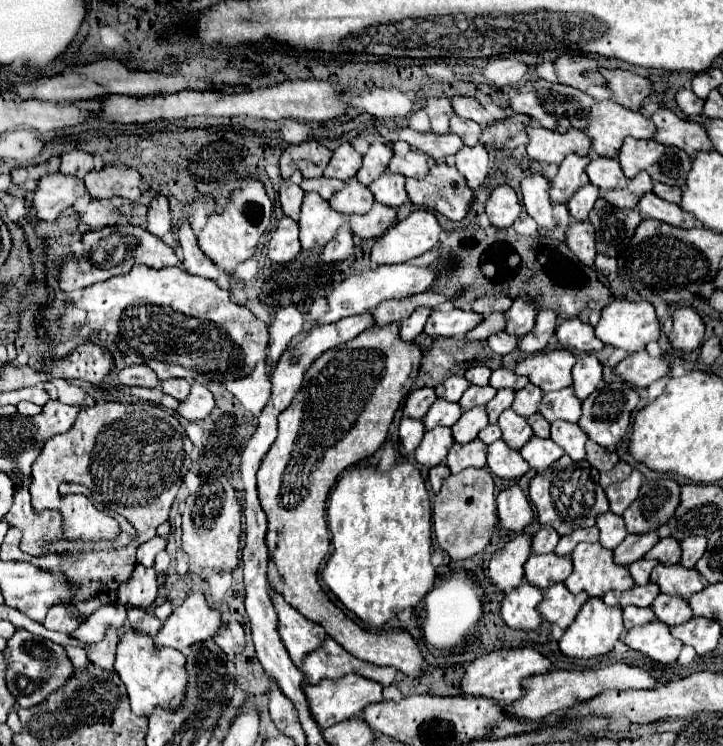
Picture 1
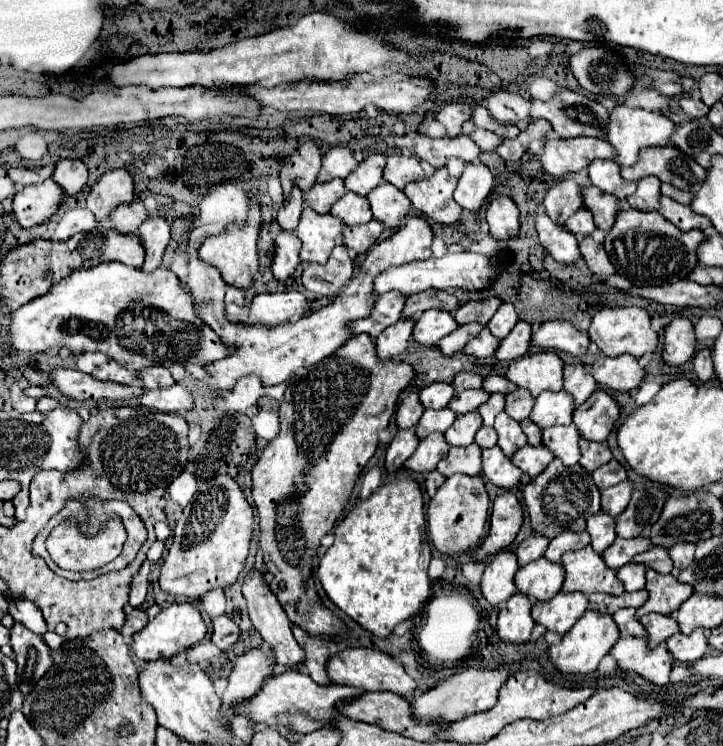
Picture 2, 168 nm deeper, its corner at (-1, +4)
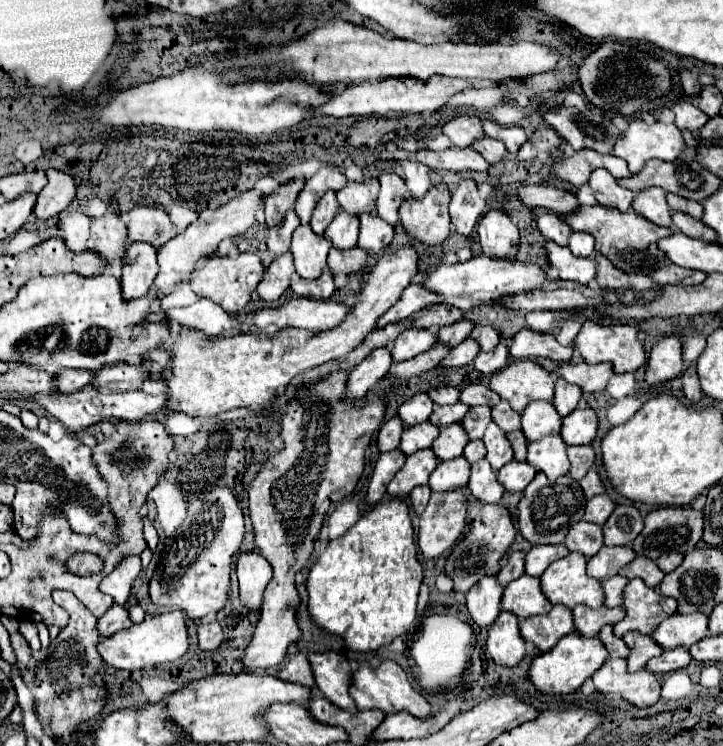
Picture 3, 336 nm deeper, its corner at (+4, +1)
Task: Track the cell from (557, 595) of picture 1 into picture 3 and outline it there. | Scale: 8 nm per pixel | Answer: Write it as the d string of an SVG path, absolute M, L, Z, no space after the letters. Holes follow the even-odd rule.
M554 606L546 616L530 616L520 620L520 636L532 642L540 652L548 652L560 638L574 632L574 618L566 606Z

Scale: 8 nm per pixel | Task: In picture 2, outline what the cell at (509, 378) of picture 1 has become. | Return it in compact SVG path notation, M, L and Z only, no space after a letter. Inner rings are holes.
M489 375L489 377L485 377L485 381L483 381L483 389L485 389L487 393L505 393L505 395L507 395L507 393L515 391L517 385L511 383L511 381L507 381L507 377Z

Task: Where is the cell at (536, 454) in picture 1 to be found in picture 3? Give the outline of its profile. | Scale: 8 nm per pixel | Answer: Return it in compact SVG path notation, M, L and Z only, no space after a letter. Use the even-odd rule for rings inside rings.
M510 460L496 474L498 482L506 488L506 492L522 492L532 482L534 476L536 476L536 472L534 472L534 468L530 468L530 464L526 464L526 462L518 464L516 460Z

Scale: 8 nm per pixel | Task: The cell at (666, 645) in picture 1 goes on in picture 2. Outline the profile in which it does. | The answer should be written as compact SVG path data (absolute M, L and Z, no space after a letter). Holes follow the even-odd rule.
M629 635L621 637L611 649L611 653L621 669L635 671L657 685L665 685L669 681L673 657L665 643L651 647L647 637Z

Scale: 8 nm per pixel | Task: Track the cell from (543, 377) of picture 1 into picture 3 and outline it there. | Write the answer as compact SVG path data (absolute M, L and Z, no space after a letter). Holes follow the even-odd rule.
M520 360L504 366L490 378L490 390L522 414L532 400L552 400L554 380L550 372L532 360Z

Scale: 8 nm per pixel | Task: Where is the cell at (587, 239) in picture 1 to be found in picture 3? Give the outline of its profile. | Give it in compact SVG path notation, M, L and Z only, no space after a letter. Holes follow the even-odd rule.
M594 254L592 258L598 264L596 284L600 288L608 288L608 290L628 290L628 288L632 288L630 276L626 272L622 272L620 268L616 268L614 264L610 264L610 260L606 260L602 254Z

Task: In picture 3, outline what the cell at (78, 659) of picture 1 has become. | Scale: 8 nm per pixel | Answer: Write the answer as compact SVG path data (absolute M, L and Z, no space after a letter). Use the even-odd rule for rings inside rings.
M26 620L26 622L20 622L20 634L26 638L26 642L30 644L32 648L32 654L38 654L40 652L40 640L38 640L38 628L34 622Z

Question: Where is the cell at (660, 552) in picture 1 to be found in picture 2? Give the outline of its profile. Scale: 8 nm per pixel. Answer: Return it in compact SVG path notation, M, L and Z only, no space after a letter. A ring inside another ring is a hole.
M651 547L649 551L639 553L633 561L635 563L645 563L647 567L651 567L659 573L671 573L671 569L673 569L673 561L671 561L665 547Z

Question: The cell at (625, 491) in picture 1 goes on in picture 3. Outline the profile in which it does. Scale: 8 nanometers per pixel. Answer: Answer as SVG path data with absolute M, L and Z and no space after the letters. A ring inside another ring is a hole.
M600 494L600 496L594 496L586 502L586 508L584 508L584 520L586 522L592 522L592 524L604 524L610 514L614 510L614 502L606 496L606 494Z

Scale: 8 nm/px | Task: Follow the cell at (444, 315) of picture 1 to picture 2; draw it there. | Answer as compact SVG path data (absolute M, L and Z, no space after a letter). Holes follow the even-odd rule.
M431 309L421 315L421 319L415 323L413 339L421 345L437 345L445 335L453 333L459 327L455 317L449 311Z

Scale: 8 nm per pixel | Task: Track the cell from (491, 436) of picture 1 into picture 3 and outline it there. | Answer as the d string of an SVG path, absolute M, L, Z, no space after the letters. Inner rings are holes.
M472 440L472 442L464 448L464 458L466 458L470 464L478 462L480 458L484 458L484 454L486 454L486 448L484 448L482 440Z

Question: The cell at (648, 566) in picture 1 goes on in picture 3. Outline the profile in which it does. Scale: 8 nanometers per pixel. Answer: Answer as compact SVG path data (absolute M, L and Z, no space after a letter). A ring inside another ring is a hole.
M614 576L614 578L606 578L602 582L602 590L604 590L604 606L606 608L614 608L622 604L622 588L626 586L626 578L624 576Z

